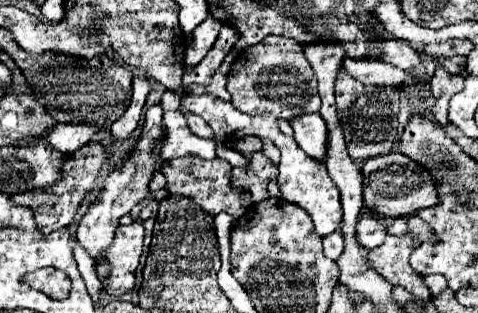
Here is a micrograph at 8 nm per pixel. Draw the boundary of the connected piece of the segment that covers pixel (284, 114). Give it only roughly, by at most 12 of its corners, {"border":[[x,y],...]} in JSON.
{"border":[[268,35],[242,49],[226,89],[246,115],[318,113],[302,45]]}

